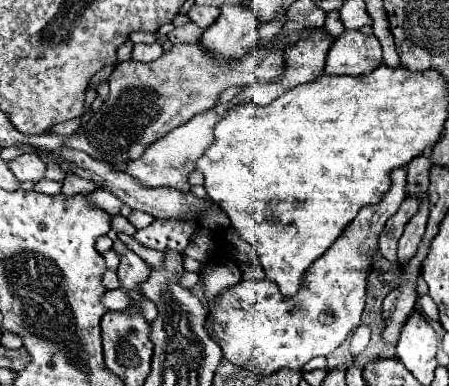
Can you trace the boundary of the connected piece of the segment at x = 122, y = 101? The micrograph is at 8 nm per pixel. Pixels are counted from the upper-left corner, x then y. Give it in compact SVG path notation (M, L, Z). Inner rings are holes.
M305 27L293 31L287 37L273 37L259 43L259 51L251 51L243 59L217 59L209 49L195 43L173 45L157 61L139 63L123 61L117 63L115 71L109 77L109 97L103 107L91 115L91 119L75 133L65 137L65 147L87 153L97 161L109 165L129 163L139 159L145 149L155 143L159 137L167 135L171 129L191 121L191 117L205 113L215 107L219 95L231 85L249 85L253 83L273 83L285 71L285 51L301 39L307 39L317 27Z

